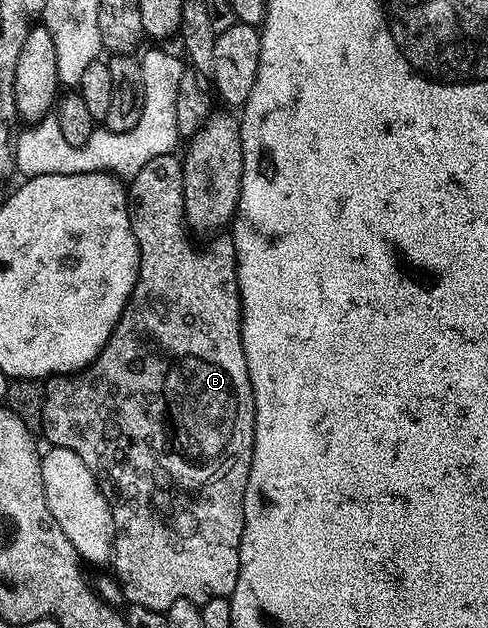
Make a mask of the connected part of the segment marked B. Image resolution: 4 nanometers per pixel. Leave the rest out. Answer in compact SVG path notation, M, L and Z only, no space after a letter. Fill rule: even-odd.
M170 152L163 156L155 156L155 160L147 160L147 164L143 164L143 168L139 168L139 172L128 183L129 219L141 257L137 283L123 308L121 319L117 321L117 326L96 360L83 370L53 376L44 383L45 403L41 425L49 446L62 446L75 452L75 456L79 456L79 460L83 460L83 464L91 468L103 496L109 501L113 523L117 529L113 541L111 567L113 566L112 573L120 585L122 599L129 606L142 606L162 612L169 610L171 604L175 604L175 600L191 600L200 604L216 598L228 598L235 592L235 584L239 580L239 547L245 527L243 500L251 472L253 429L257 415L253 385L247 372L247 360L241 339L241 289L237 283L237 253L233 235L225 232L222 233L225 234L222 238L215 239L209 246L209 258L201 258L200 252L189 243L190 231L185 220L182 159L178 155L176 158L175 155L176 153Z

